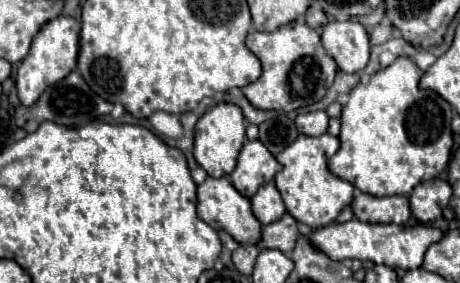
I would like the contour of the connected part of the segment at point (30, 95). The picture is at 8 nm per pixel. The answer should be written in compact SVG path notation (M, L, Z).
M57 16L49 20L31 42L31 50L27 58L21 62L17 70L17 96L23 106L31 106L51 84L63 80L75 66L79 54L79 22L69 16Z

